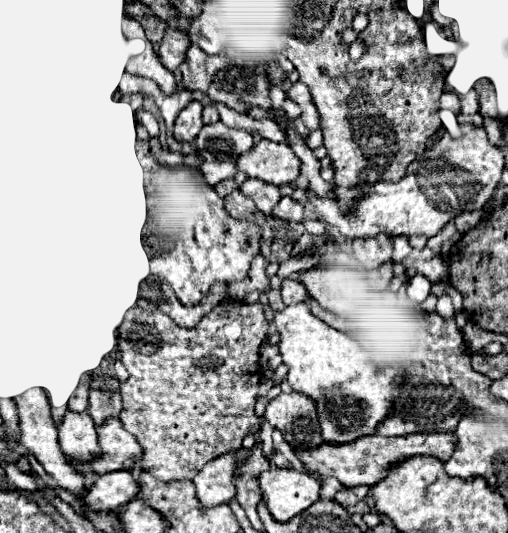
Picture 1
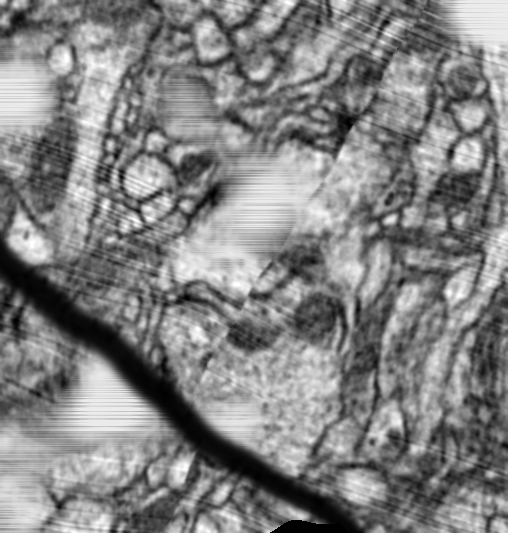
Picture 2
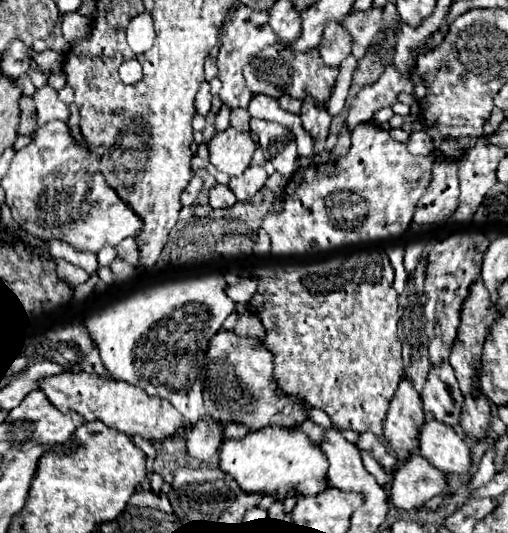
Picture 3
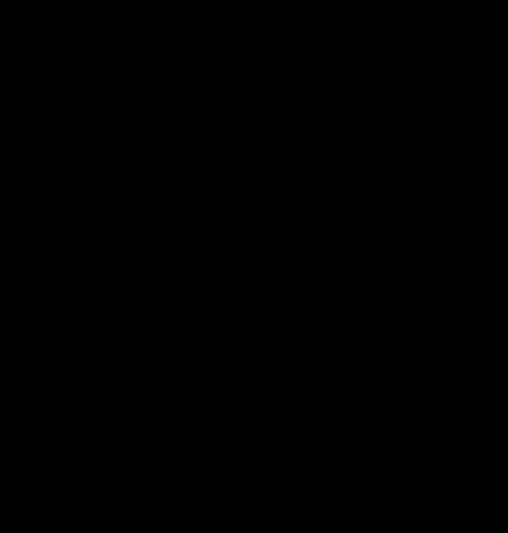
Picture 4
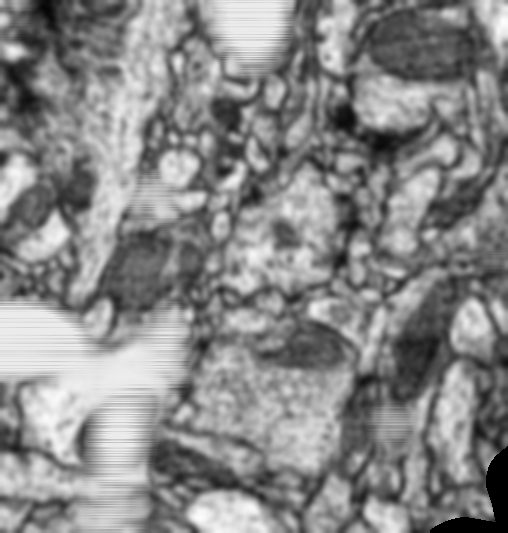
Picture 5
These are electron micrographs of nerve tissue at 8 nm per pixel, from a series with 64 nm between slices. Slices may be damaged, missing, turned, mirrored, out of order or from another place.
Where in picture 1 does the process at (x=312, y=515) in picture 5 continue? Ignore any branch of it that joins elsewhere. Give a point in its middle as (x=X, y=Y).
(x=119, y=450)

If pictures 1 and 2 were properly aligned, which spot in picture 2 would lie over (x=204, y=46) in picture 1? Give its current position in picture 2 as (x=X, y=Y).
(x=216, y=58)

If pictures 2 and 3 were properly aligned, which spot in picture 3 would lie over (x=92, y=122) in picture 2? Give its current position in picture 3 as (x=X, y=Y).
(x=174, y=100)

